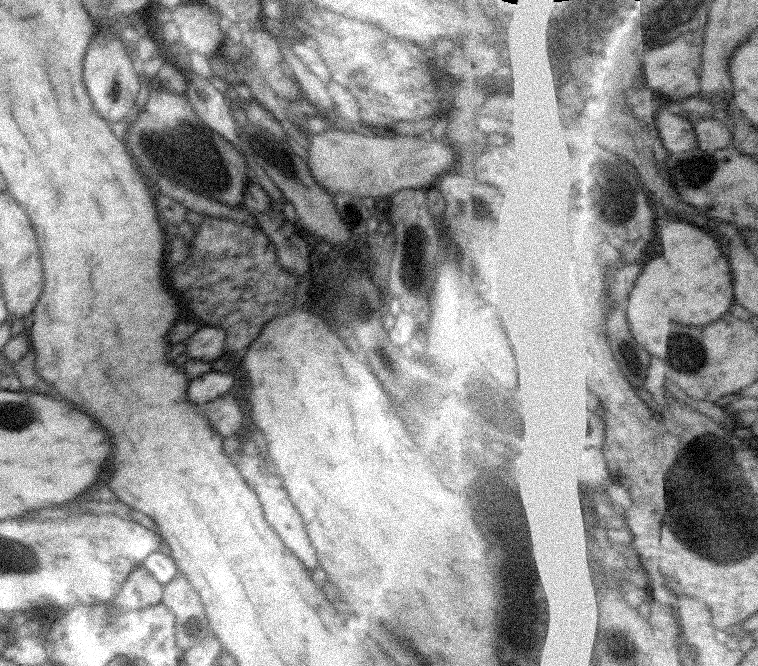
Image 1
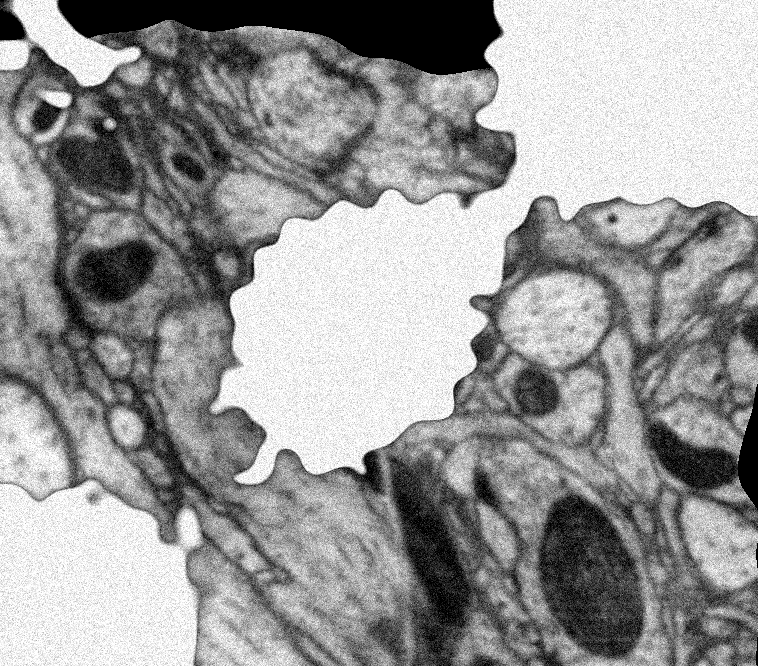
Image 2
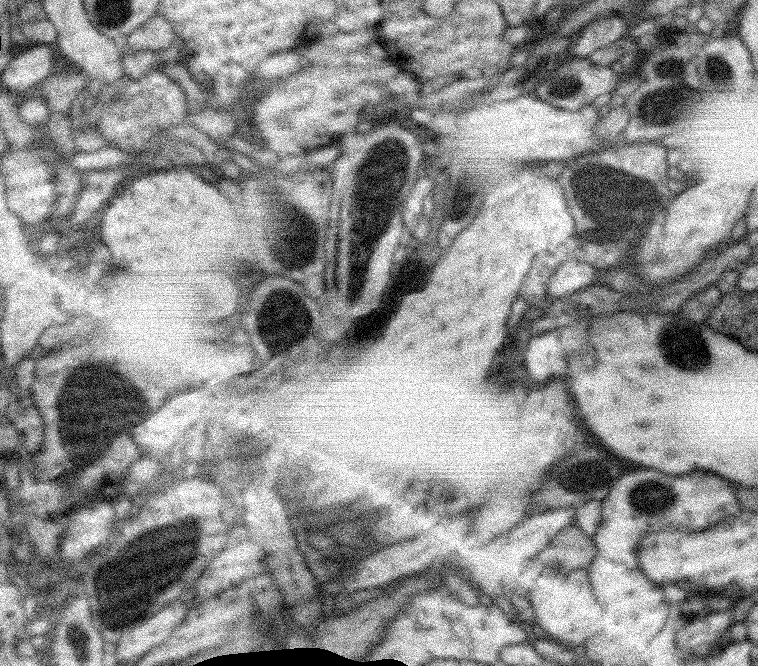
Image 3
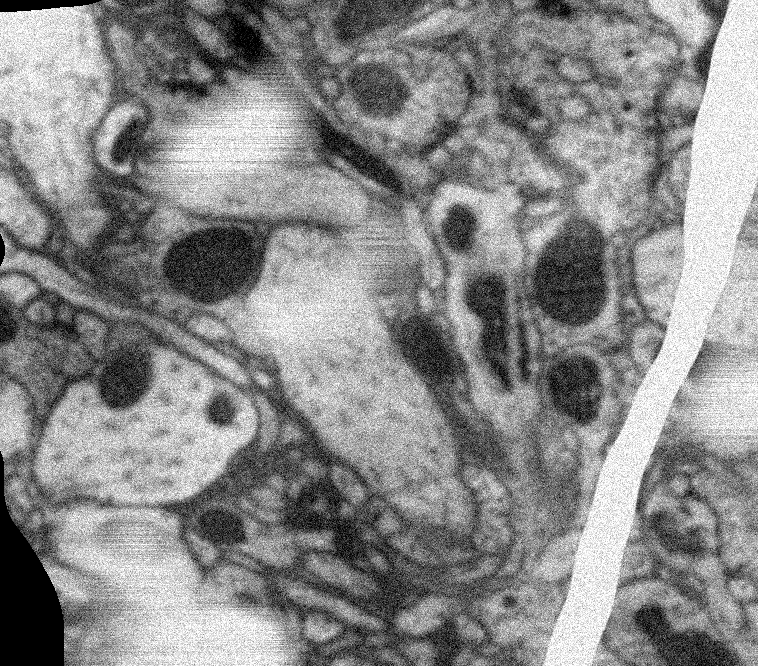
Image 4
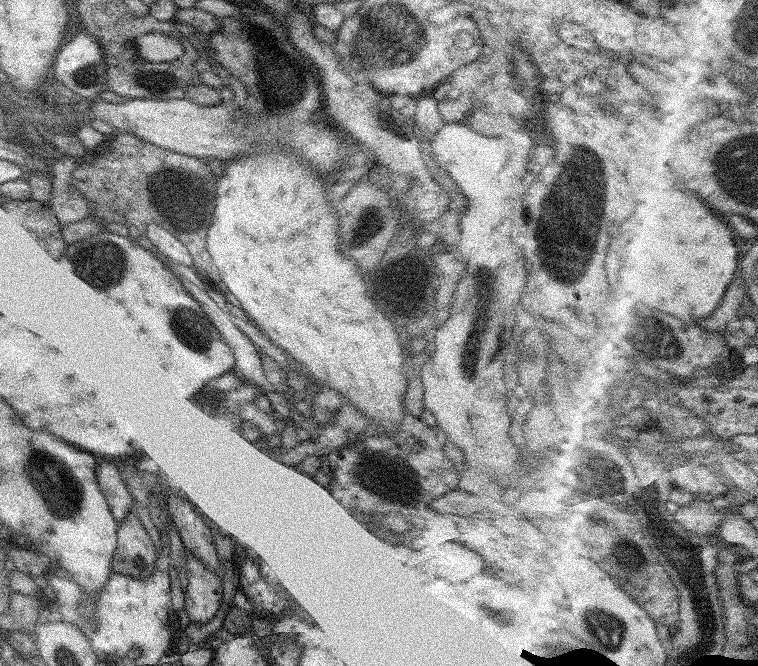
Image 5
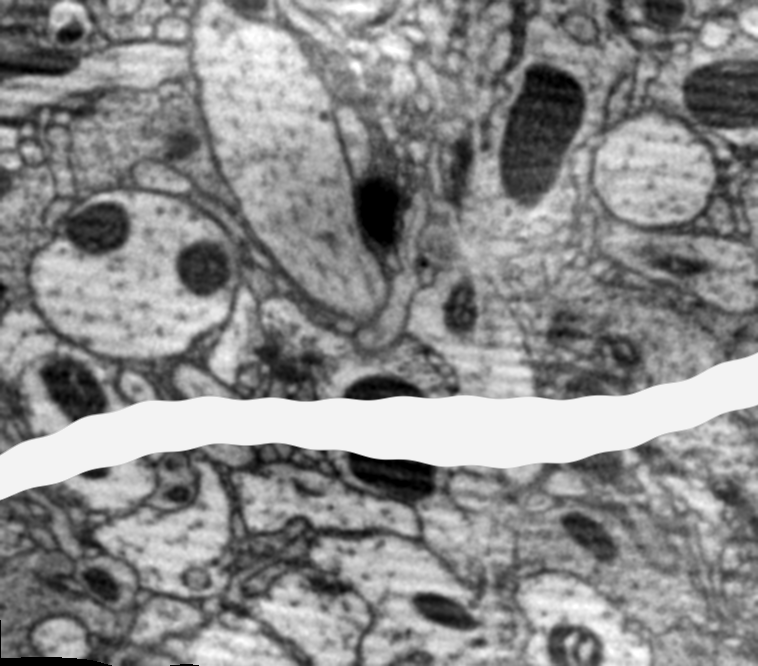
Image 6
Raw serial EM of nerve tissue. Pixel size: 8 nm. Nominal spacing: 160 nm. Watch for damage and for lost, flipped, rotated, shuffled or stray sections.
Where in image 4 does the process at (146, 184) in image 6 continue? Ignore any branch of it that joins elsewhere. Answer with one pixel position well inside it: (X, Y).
(202, 326)

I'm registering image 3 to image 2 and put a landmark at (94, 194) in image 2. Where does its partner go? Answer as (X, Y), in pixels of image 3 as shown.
(652, 138)

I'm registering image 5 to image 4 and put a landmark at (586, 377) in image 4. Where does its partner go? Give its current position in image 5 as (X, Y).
(551, 354)

